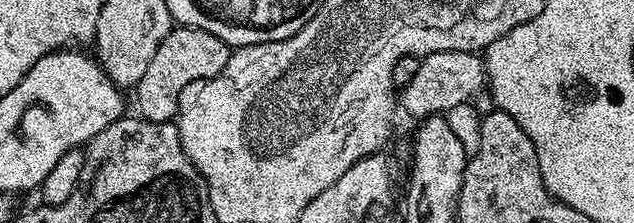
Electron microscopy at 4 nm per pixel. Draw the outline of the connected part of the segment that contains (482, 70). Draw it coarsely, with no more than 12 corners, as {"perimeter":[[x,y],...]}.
{"perimeter":[[477,53],[422,59],[400,106],[421,120],[477,99],[487,85]]}

